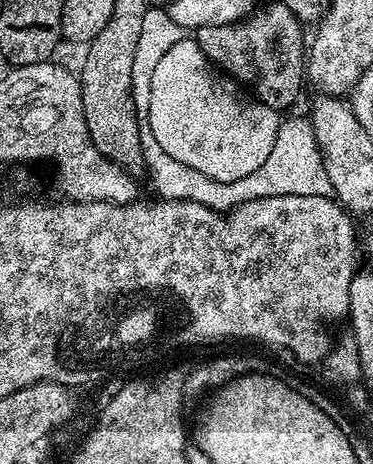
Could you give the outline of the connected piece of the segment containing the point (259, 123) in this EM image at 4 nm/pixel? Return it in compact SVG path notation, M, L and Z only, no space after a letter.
M197 38L176 41L156 64L149 85L144 123L162 155L184 161L204 177L225 183L256 173L268 161L272 145L276 145L279 112L258 102L231 76L219 71L202 52Z

